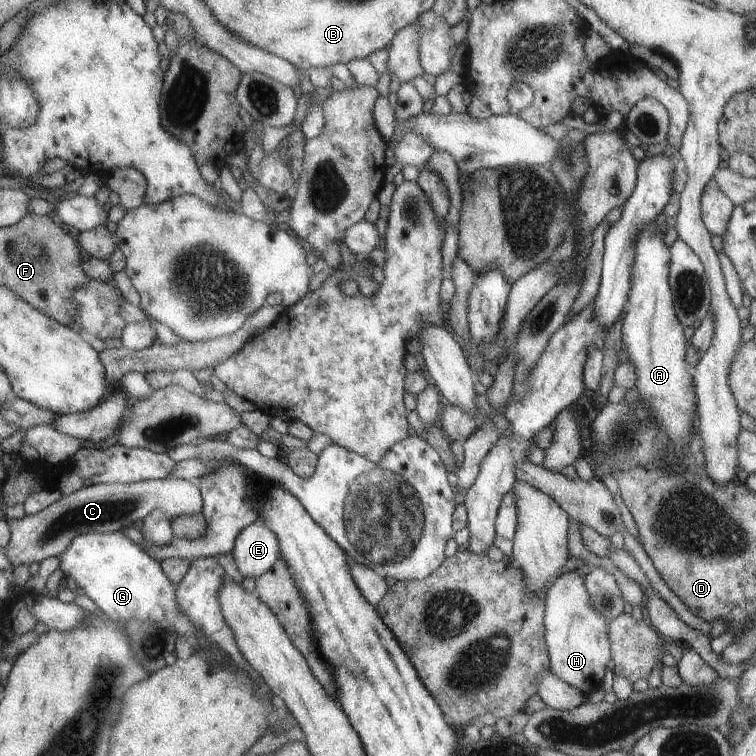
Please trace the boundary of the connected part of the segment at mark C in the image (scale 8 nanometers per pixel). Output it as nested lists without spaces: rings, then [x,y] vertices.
[[[182,478],[147,479],[134,483],[99,483],[80,488],[62,497],[37,514],[10,520],[10,543],[2,550],[12,567],[56,557],[80,534],[117,532],[139,524],[148,514],[162,510],[169,521],[176,516],[203,511],[202,490],[194,481]]]

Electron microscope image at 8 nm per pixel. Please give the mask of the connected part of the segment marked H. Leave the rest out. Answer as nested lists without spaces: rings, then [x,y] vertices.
[[[577,569],[566,572],[552,582],[545,599],[545,618],[545,639],[551,660],[551,672],[560,680],[574,686],[586,698],[597,689],[602,689],[602,680],[607,672],[608,662],[611,660],[609,624],[604,617],[594,612],[594,606],[590,604],[590,596],[584,586],[584,577],[578,574]]]

